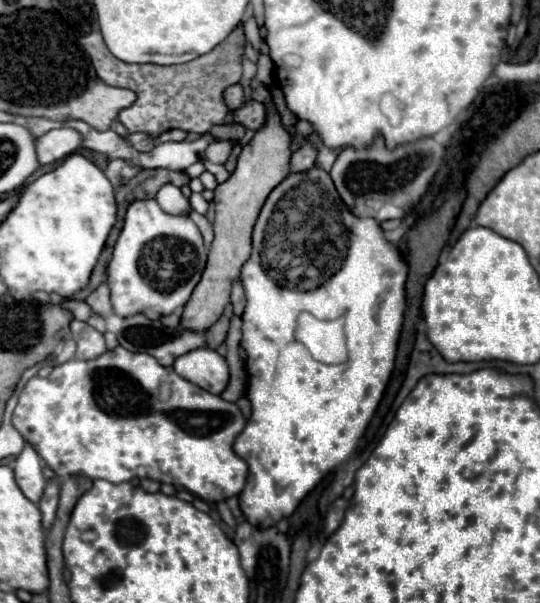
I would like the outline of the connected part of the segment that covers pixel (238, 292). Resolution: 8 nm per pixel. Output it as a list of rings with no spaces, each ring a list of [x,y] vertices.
[[[236,282],[232,288],[232,306],[234,306],[234,314],[242,316],[244,306],[246,306],[246,298],[244,298],[244,288],[240,282]]]

